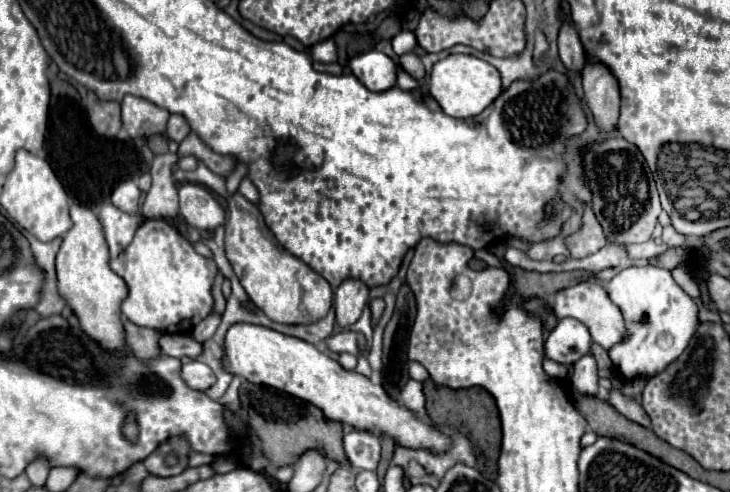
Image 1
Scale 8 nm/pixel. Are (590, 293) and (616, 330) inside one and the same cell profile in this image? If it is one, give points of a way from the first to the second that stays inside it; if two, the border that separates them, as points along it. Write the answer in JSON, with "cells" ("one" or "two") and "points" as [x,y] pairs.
{"cells":"one","points":[[600,314]]}

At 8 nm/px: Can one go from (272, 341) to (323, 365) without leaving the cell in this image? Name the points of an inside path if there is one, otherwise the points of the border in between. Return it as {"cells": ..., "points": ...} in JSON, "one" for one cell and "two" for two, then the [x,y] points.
{"cells":"one","points":[[298,354]]}

